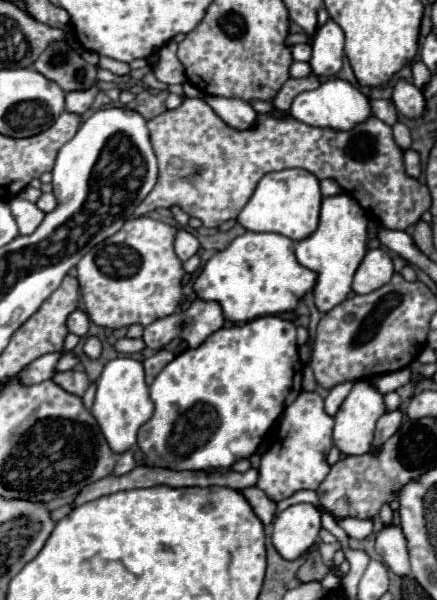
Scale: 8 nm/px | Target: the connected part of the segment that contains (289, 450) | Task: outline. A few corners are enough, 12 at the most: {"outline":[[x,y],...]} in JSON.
{"outline":[[302,391],[262,455],[258,485],[282,501],[318,489],[334,419]]}

